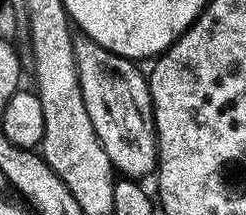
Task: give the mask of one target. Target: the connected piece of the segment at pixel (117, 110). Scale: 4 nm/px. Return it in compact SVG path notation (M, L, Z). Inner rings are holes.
M83 34L74 38L72 56L85 111L115 171L132 180L153 175L157 169L158 146L149 81L145 73L142 74L133 59L120 57Z

